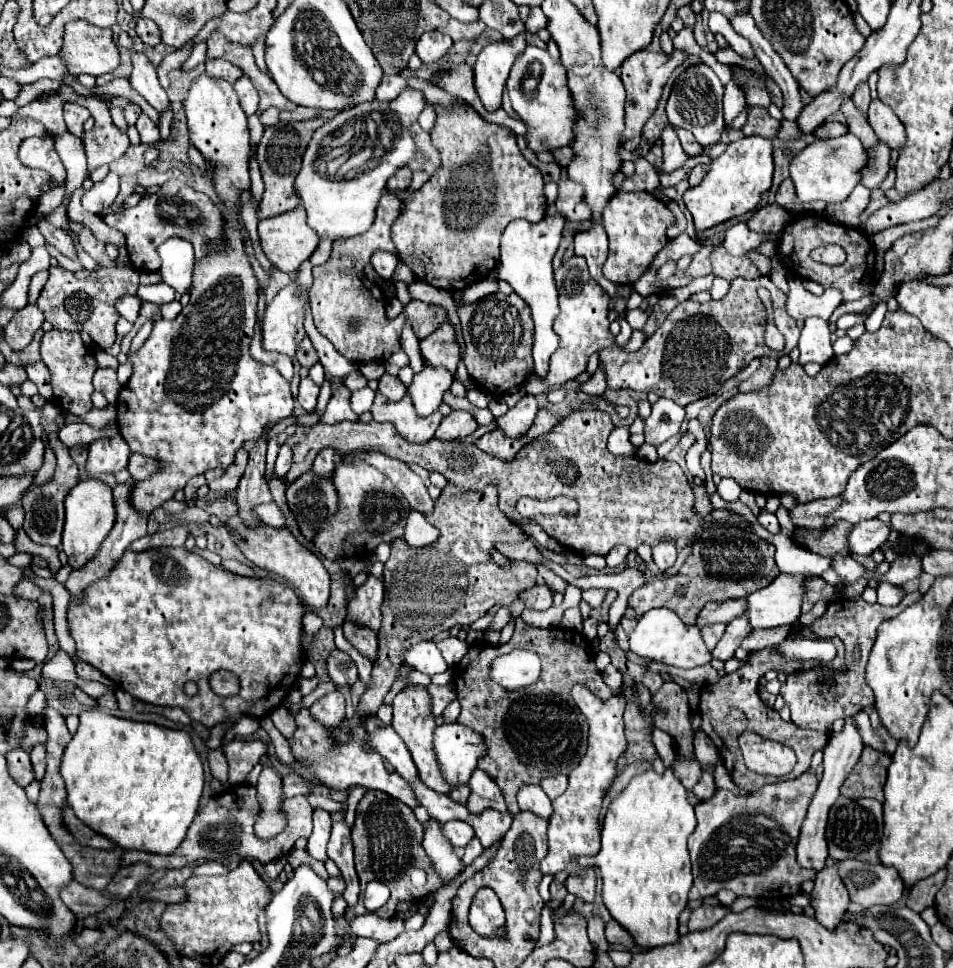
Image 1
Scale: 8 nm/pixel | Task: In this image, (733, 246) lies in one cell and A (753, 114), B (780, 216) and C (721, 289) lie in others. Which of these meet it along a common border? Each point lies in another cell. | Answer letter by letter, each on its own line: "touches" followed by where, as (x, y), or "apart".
A: apart
B: touches (759, 232)
C: apart

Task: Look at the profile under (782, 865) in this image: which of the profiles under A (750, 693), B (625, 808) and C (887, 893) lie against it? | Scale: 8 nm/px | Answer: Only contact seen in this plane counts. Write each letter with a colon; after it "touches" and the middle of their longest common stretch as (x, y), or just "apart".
A: touches (762, 787)
B: touches (689, 852)
C: apart

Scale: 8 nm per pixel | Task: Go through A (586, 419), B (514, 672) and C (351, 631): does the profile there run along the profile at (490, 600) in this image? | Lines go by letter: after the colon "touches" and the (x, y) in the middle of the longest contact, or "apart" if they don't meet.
A: touches (498, 497)
B: apart
C: touches (378, 647)

